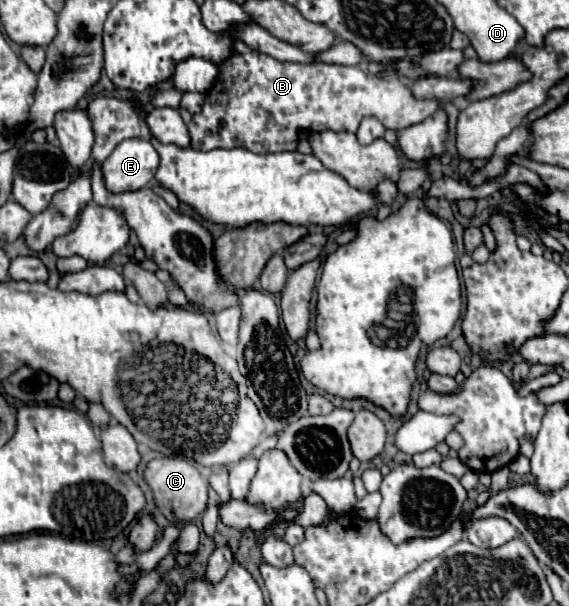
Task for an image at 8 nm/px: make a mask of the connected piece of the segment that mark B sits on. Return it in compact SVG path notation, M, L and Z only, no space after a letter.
M242 40L232 42L232 56L218 66L218 78L206 92L202 112L188 124L194 150L242 146L256 154L296 152L298 134L304 132L356 132L364 116L376 116L386 128L402 130L418 124L438 110L438 100L416 98L404 78L368 76L362 64L294 64L248 48Z

